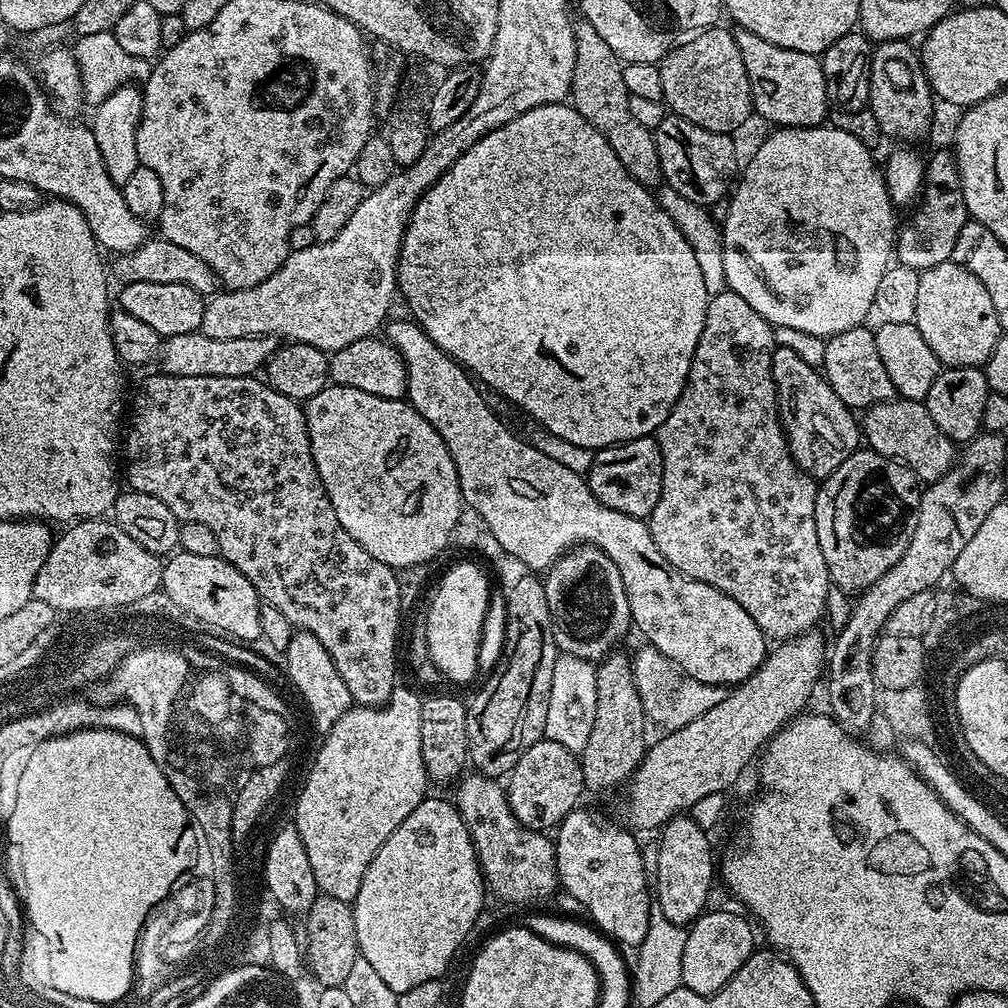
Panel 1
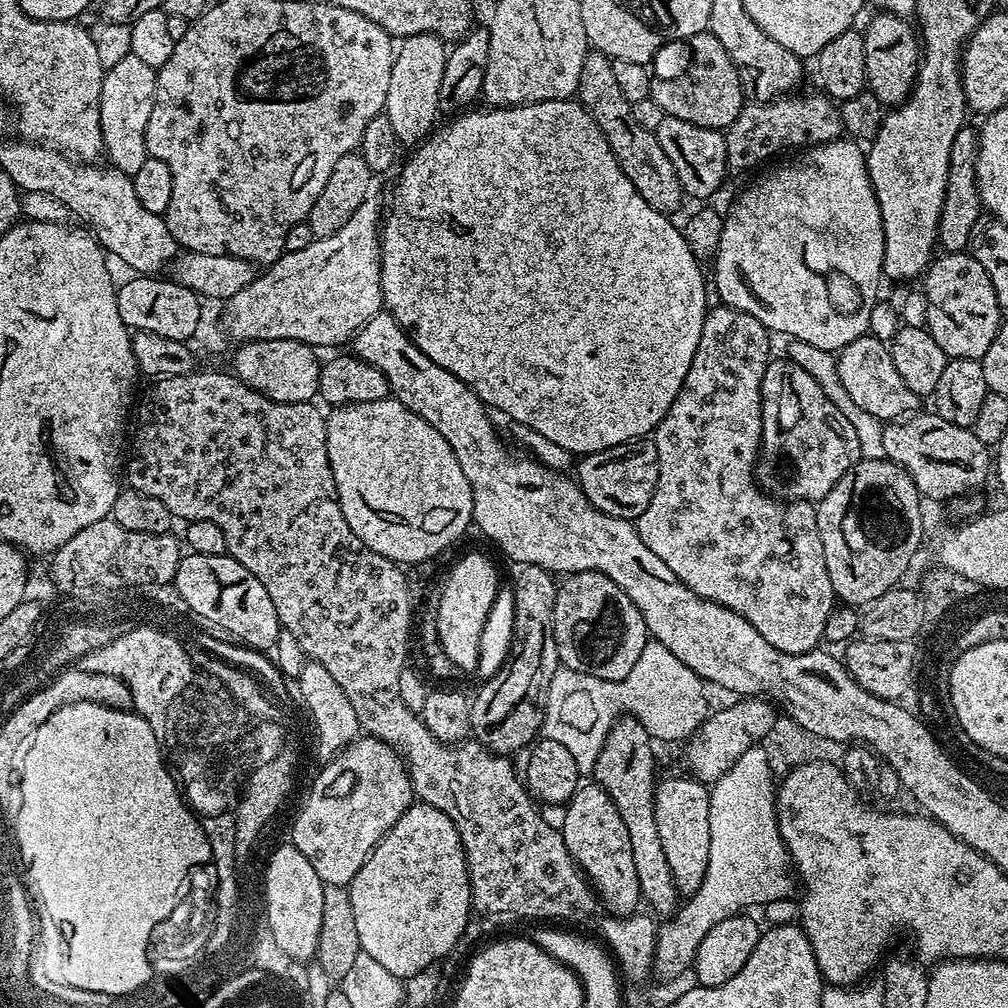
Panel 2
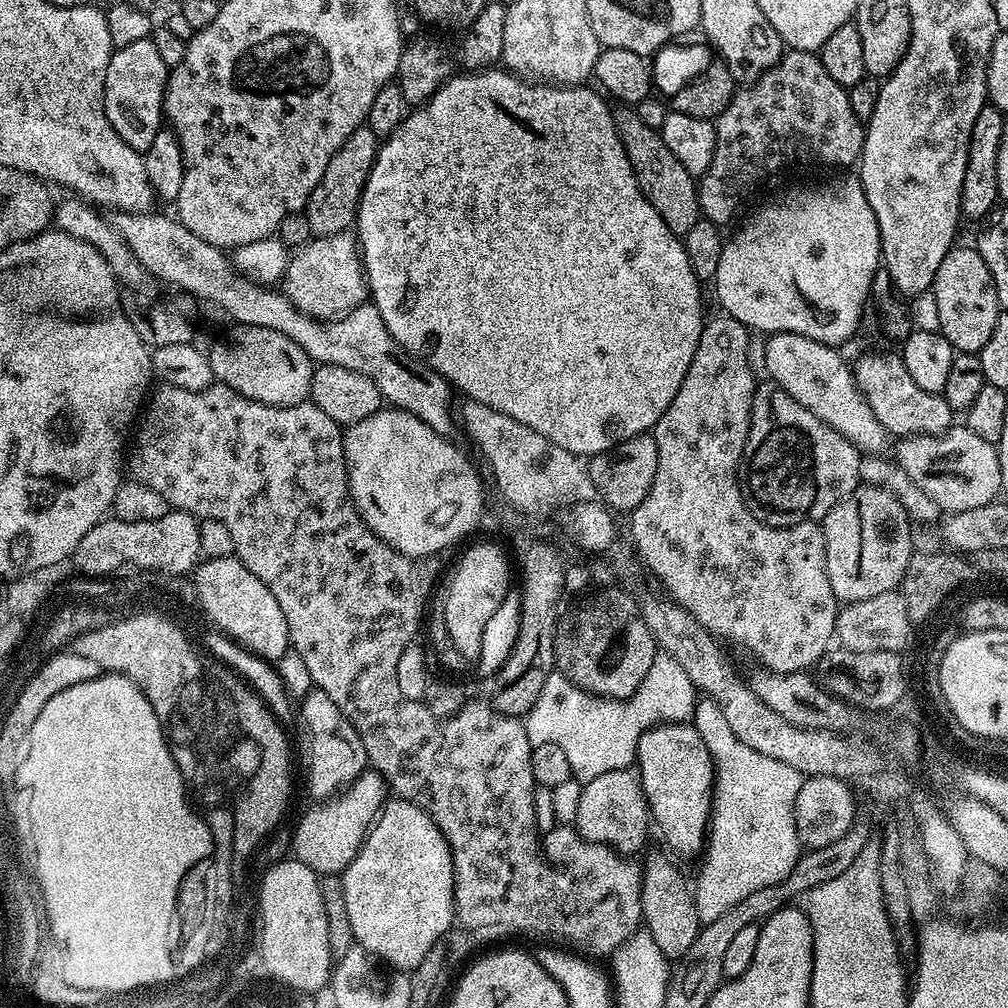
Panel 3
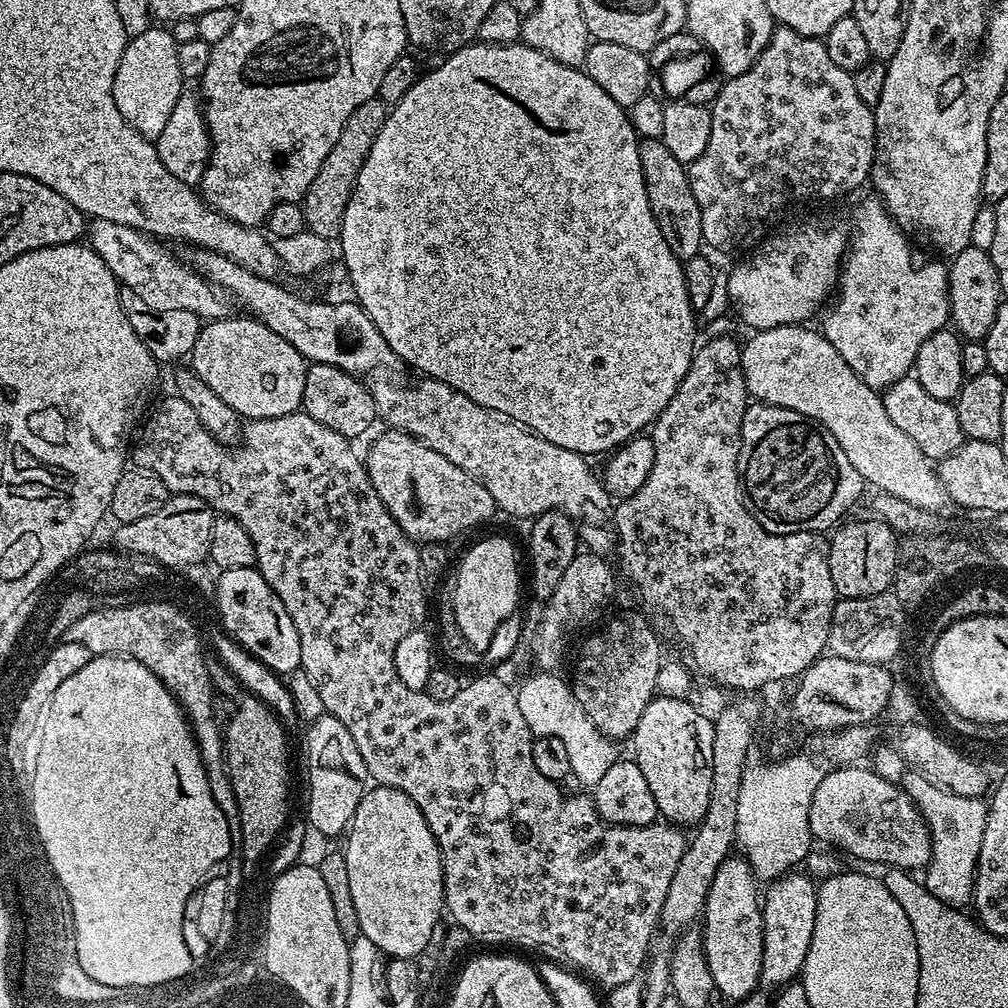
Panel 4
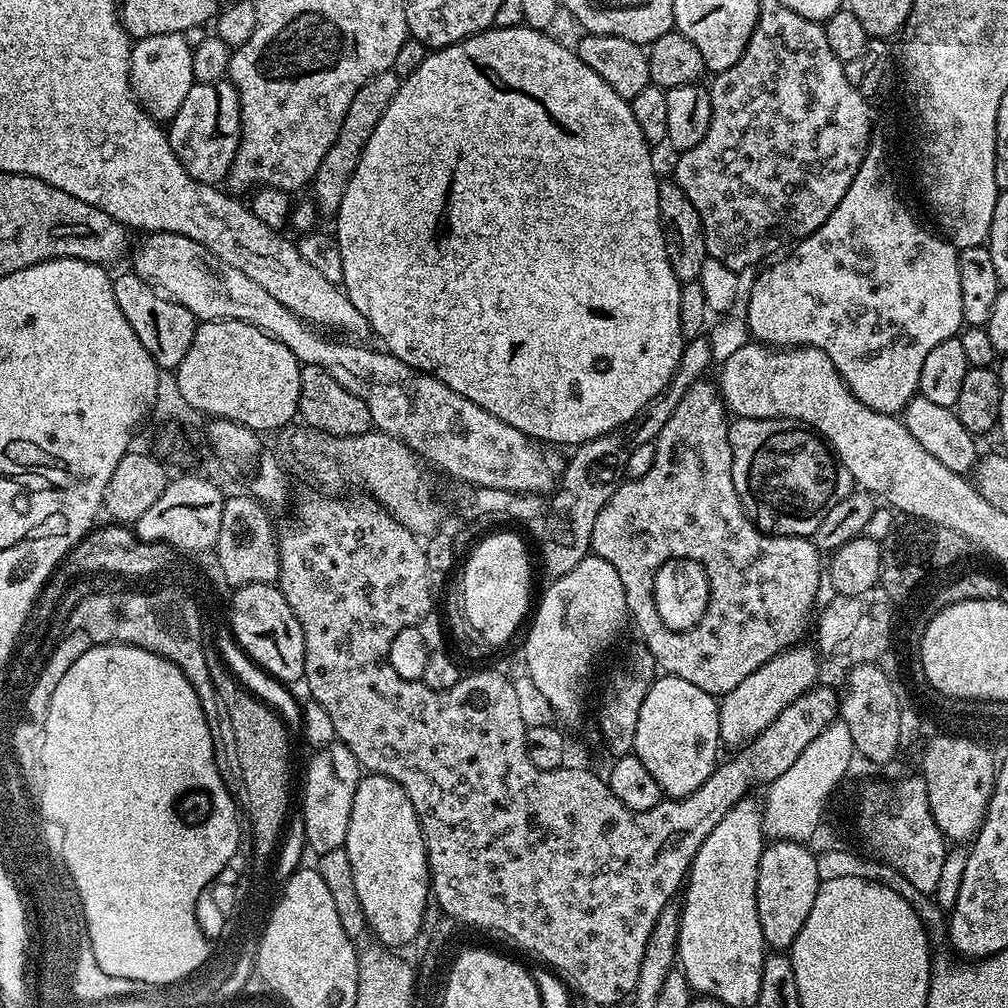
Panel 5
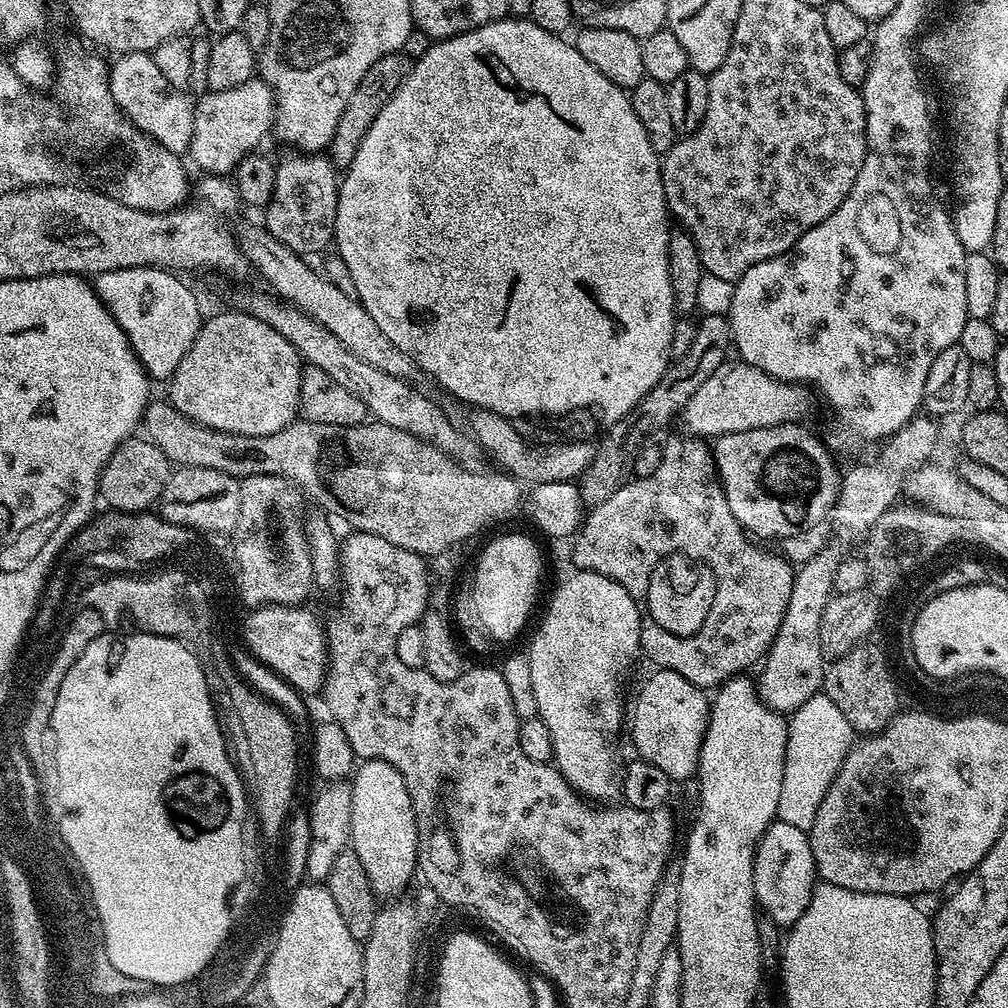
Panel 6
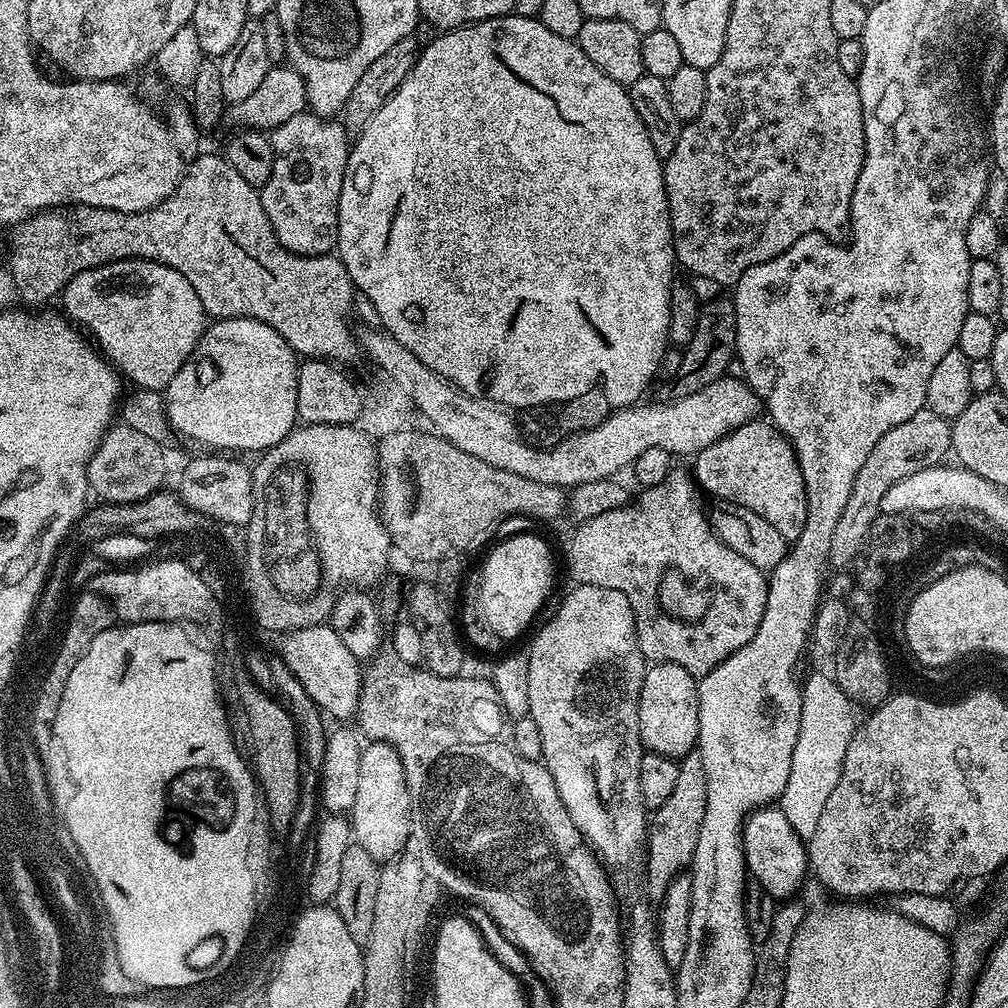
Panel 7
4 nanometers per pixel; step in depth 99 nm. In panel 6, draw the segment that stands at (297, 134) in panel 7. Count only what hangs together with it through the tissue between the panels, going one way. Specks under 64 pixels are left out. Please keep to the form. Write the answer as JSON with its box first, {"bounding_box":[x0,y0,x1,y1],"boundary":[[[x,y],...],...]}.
{"bounding_box":[263,151,340,258],"boundary":[[[297,151],[276,165],[274,194],[263,209],[263,227],[282,246],[290,246],[298,255],[312,258],[315,252],[333,243],[336,234],[336,211],[340,180],[338,169],[324,154]]]}

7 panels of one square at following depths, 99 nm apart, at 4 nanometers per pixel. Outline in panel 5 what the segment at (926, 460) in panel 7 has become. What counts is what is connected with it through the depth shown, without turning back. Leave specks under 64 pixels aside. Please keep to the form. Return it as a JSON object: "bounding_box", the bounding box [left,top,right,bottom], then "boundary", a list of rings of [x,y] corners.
{"bounding_box":[718,642,822,749],"boundary":[[[804,642],[797,643],[795,646],[780,652],[770,662],[758,666],[754,674],[742,678],[734,690],[730,690],[726,695],[719,697],[718,703],[720,713],[718,714],[718,726],[720,727],[720,742],[725,749],[739,749],[747,746],[790,702],[802,698],[811,688],[817,687],[820,676],[820,666],[822,667],[821,657],[815,647],[807,648]]]}

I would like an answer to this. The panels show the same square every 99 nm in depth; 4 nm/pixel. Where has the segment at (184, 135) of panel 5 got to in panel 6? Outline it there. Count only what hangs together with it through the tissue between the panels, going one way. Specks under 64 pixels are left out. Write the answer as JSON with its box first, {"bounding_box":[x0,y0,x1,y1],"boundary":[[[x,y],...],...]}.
{"bounding_box":[187,78,276,177],"boundary":[[[259,78],[247,80],[234,90],[209,91],[201,95],[194,105],[193,137],[190,138],[187,155],[192,156],[193,162],[201,168],[201,173],[209,176],[227,177],[235,173],[238,162],[242,162],[242,158],[246,158],[249,152],[255,152],[261,147],[260,143],[270,136],[276,123],[276,94],[272,87]]]}

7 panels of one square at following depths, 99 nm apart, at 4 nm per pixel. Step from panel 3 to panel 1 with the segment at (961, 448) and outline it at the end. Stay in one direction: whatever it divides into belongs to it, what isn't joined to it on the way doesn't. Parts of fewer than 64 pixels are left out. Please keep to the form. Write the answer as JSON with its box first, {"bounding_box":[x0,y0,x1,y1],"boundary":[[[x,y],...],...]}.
{"bounding_box":[860,398,955,483],"boundary":[[[893,398],[886,403],[875,404],[863,416],[865,418],[861,419],[860,425],[867,447],[914,469],[918,480],[932,483],[944,476],[955,463],[955,443],[938,430],[928,408],[921,401]]]}

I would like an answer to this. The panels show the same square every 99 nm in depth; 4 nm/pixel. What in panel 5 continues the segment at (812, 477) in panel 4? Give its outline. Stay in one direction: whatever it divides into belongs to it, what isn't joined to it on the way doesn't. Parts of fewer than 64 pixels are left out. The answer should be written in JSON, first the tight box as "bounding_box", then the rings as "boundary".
{"bounding_box":[728,418,854,537],"boundary":[[[736,418],[729,423],[728,441],[730,442],[730,454],[732,455],[734,490],[738,490],[738,498],[744,507],[744,513],[752,519],[753,524],[761,532],[775,534],[777,536],[811,537],[812,533],[818,530],[820,517],[825,516],[830,510],[834,510],[834,506],[838,506],[838,502],[842,502],[842,498],[846,498],[854,491],[854,481],[850,470],[846,470],[846,466],[842,466],[842,462],[836,457],[835,452],[811,428],[798,424],[794,420],[783,420],[782,418]]]}

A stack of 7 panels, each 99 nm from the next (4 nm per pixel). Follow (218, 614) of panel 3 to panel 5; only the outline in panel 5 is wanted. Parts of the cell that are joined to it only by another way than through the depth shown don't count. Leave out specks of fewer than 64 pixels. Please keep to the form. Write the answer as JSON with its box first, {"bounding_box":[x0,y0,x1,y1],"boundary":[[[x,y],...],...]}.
{"bounding_box":[230,583,303,682],"boundary":[[[275,583],[246,584],[233,592],[230,596],[230,627],[240,647],[265,672],[281,682],[303,681],[302,626],[298,626],[298,618],[294,618],[290,602],[286,602]]]}

